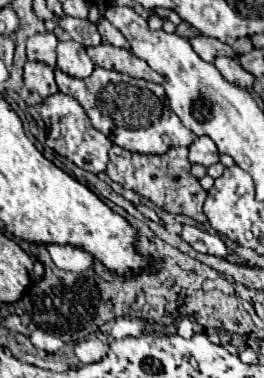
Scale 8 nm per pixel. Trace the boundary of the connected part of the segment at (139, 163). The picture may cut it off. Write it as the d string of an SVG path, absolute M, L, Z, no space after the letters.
M114 144L110 148L110 162L108 162L106 174L120 186L138 192L140 196L152 200L156 206L164 208L170 214L184 214L184 216L194 218L196 222L206 222L202 206L208 192L190 174L188 148L170 148L162 156L148 156L148 154L128 152Z

